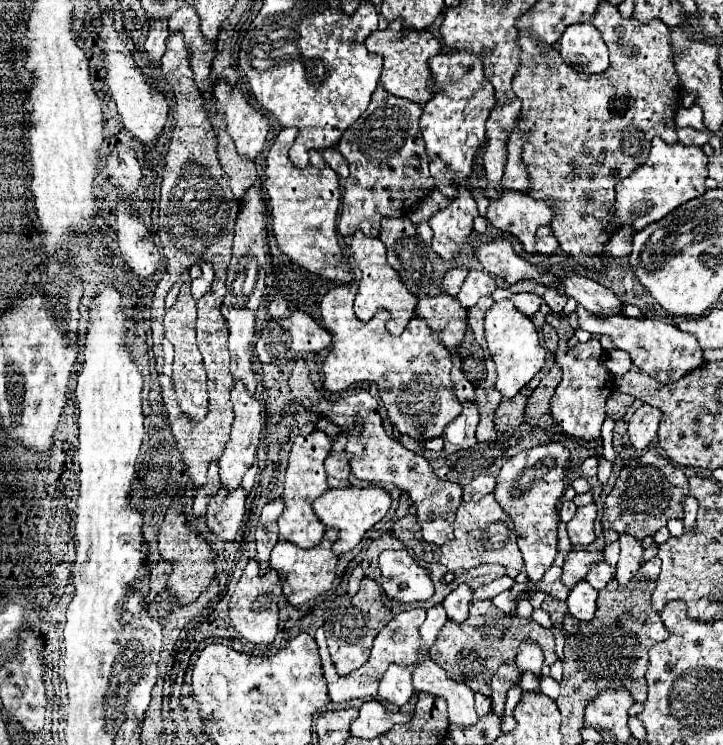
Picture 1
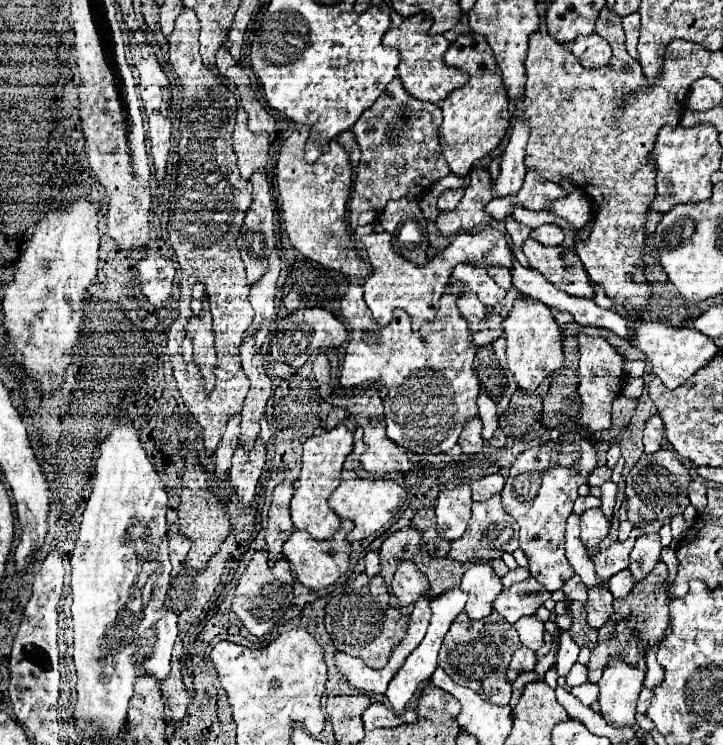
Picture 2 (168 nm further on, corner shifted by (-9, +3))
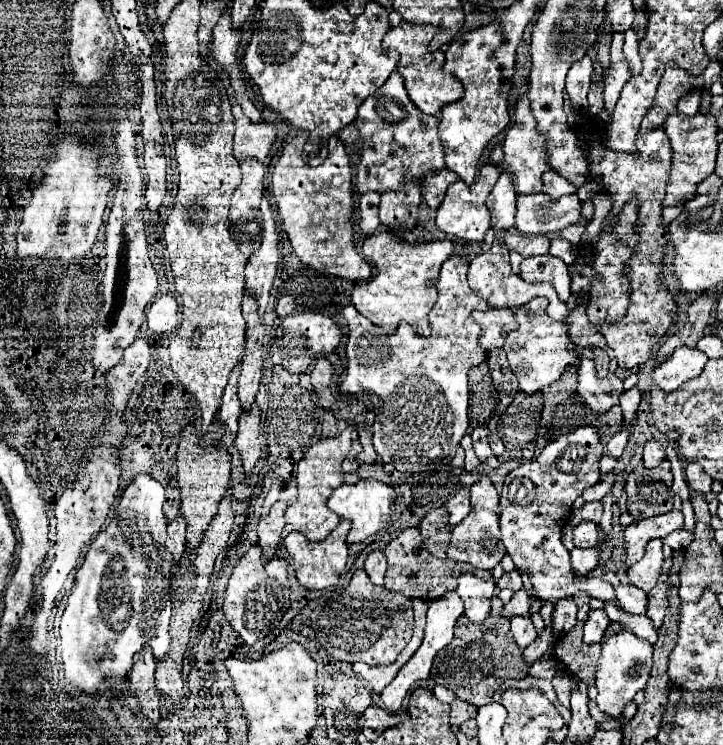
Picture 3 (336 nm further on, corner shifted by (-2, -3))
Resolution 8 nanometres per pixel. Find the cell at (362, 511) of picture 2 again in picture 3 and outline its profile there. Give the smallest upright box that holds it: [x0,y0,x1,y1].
[327,480,395,542]

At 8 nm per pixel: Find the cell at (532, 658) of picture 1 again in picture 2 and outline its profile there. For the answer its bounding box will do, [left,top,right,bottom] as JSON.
[514,616,546,652]

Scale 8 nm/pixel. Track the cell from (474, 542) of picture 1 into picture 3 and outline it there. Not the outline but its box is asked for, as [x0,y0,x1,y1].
[447,510,505,570]

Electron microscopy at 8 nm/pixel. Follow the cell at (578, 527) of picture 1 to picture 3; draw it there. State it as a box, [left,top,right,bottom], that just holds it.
[573,522,599,548]

